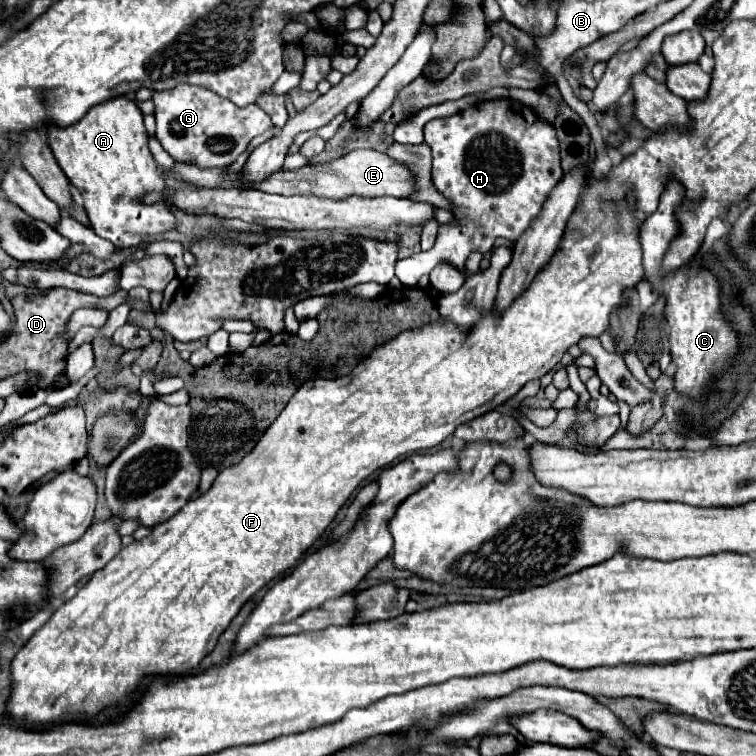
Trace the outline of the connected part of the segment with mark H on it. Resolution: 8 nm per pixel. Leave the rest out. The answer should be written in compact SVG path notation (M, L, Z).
M511 98L477 102L463 112L427 122L425 144L433 156L433 184L449 200L455 222L439 226L437 242L429 252L397 262L395 272L403 286L417 286L419 278L439 262L449 262L467 274L465 260L473 250L489 252L497 238L515 242L563 176L553 126Z

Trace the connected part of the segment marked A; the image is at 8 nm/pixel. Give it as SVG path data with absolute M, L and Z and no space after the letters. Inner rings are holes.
M117 96L93 106L71 126L61 128L49 124L45 132L57 164L69 182L79 188L97 236L109 240L117 248L127 248L136 247L143 236L163 235L175 228L175 216L165 202L151 206L139 202L145 192L159 192L165 188L165 180L147 148L143 114L127 96Z

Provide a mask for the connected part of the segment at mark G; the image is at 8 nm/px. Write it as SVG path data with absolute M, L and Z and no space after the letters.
M177 84L171 90L153 92L157 130L155 136L163 148L181 162L191 162L201 168L229 166L247 148L247 144L265 130L272 129L274 136L281 133L271 118L257 106L235 106L231 100L217 96L209 88Z

